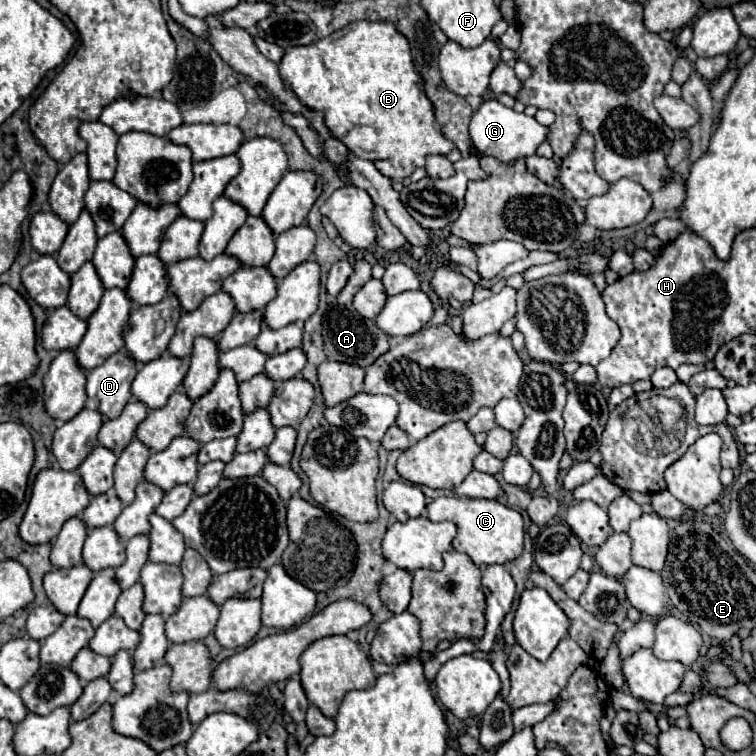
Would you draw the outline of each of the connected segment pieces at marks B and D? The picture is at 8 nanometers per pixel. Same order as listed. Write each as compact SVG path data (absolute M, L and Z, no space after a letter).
M352 22L330 36L308 46L288 50L280 60L280 78L284 86L292 88L300 104L324 114L324 124L336 140L344 140L362 160L392 160L392 178L406 178L414 168L424 166L430 154L448 154L454 144L448 142L434 122L434 108L424 94L420 74L414 70L408 40L396 30L392 22Z
M126 352L112 354L102 366L88 372L86 394L100 414L116 418L132 398L130 386L138 372L136 362Z

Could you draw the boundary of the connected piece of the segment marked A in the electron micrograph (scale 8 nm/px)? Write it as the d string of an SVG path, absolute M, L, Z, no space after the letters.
M358 260L354 264L354 274L348 278L346 286L342 288L342 292L338 294L336 302L332 306L328 306L324 318L322 318L322 336L324 336L324 344L326 344L326 356L328 360L344 360L348 364L360 364L362 368L370 366L378 356L382 356L384 352L388 352L390 344L388 344L388 336L374 324L374 320L362 318L354 306L352 306L352 298L354 294L372 278L372 266L366 260Z

